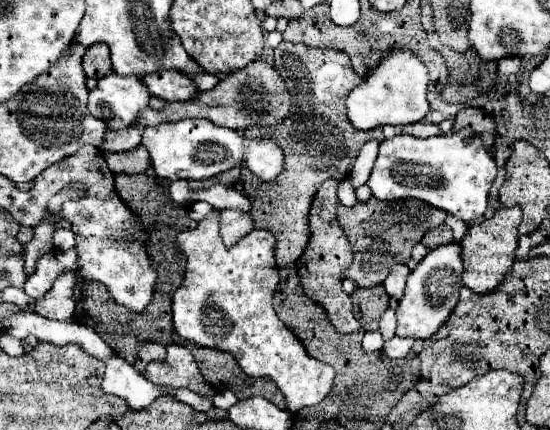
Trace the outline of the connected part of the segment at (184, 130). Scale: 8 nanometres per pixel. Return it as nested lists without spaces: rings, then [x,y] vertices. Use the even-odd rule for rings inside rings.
[[[183,119],[175,123],[163,123],[157,127],[145,127],[141,144],[151,155],[151,165],[155,173],[163,179],[177,181],[177,179],[209,179],[217,173],[223,173],[231,169],[233,165],[247,163],[251,173],[255,173],[261,181],[271,181],[283,171],[283,151],[279,151],[279,145],[269,139],[245,139],[239,131],[215,127],[207,119]],[[159,145],[171,147],[169,157],[159,159],[155,151],[159,151]]]

